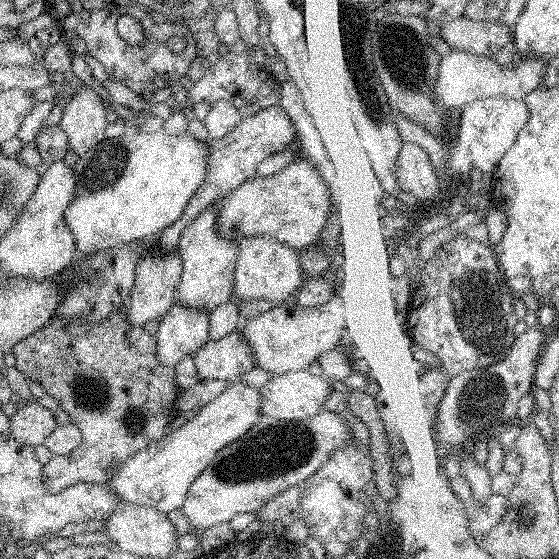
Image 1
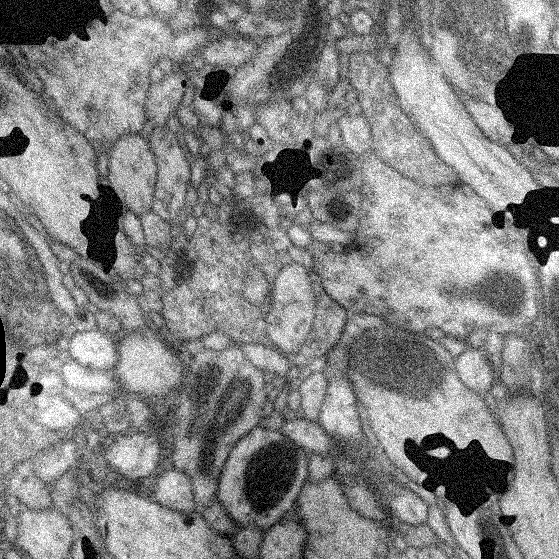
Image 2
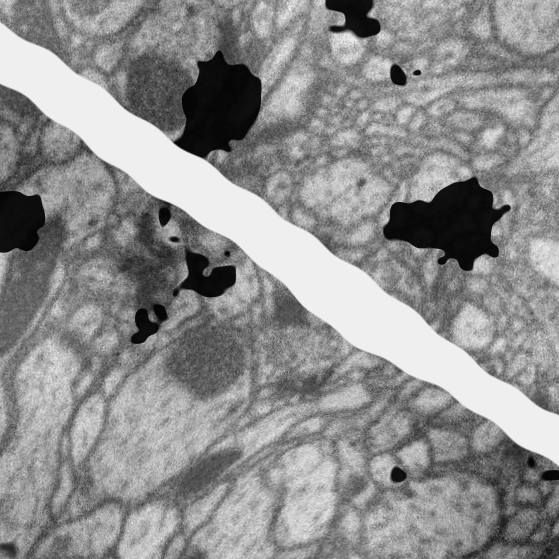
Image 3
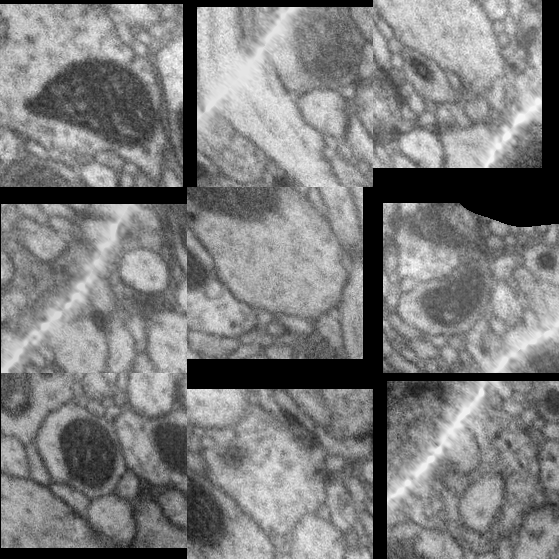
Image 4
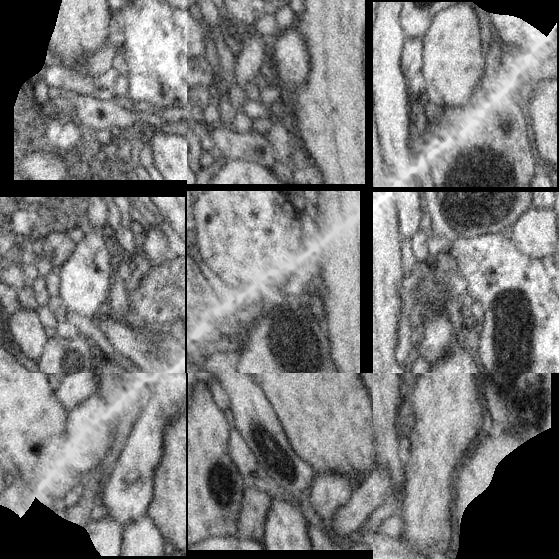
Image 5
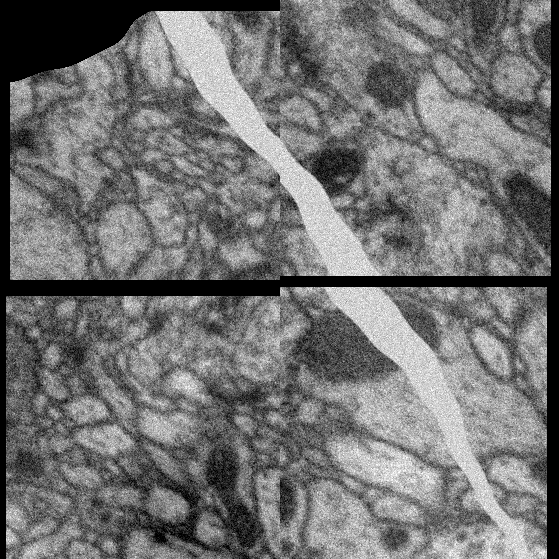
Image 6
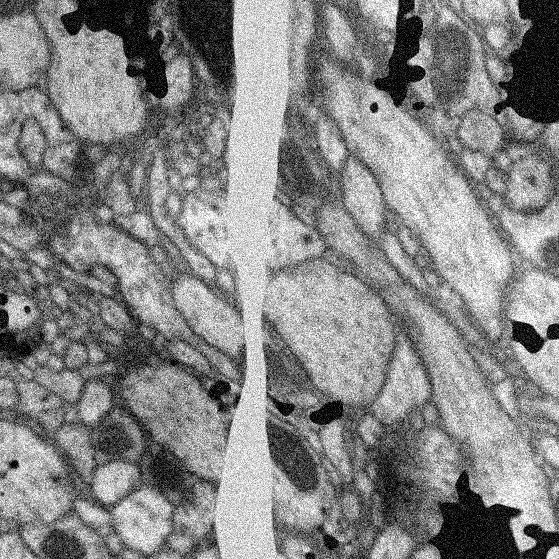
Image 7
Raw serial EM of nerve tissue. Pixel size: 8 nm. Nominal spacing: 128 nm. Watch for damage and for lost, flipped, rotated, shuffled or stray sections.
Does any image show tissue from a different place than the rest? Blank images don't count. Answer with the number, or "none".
1

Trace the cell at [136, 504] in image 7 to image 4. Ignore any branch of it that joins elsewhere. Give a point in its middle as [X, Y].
[6, 455]

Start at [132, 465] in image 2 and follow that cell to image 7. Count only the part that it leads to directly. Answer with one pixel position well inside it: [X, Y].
[114, 480]

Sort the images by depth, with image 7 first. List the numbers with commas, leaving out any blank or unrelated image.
7, 5, 3, 6, 2, 4

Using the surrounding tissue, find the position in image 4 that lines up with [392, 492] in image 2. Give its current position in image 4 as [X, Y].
[201, 303]

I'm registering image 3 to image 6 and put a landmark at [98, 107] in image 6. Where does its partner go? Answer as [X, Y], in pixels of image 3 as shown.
[429, 44]

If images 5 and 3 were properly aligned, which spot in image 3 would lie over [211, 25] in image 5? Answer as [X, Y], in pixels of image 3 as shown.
[442, 62]

